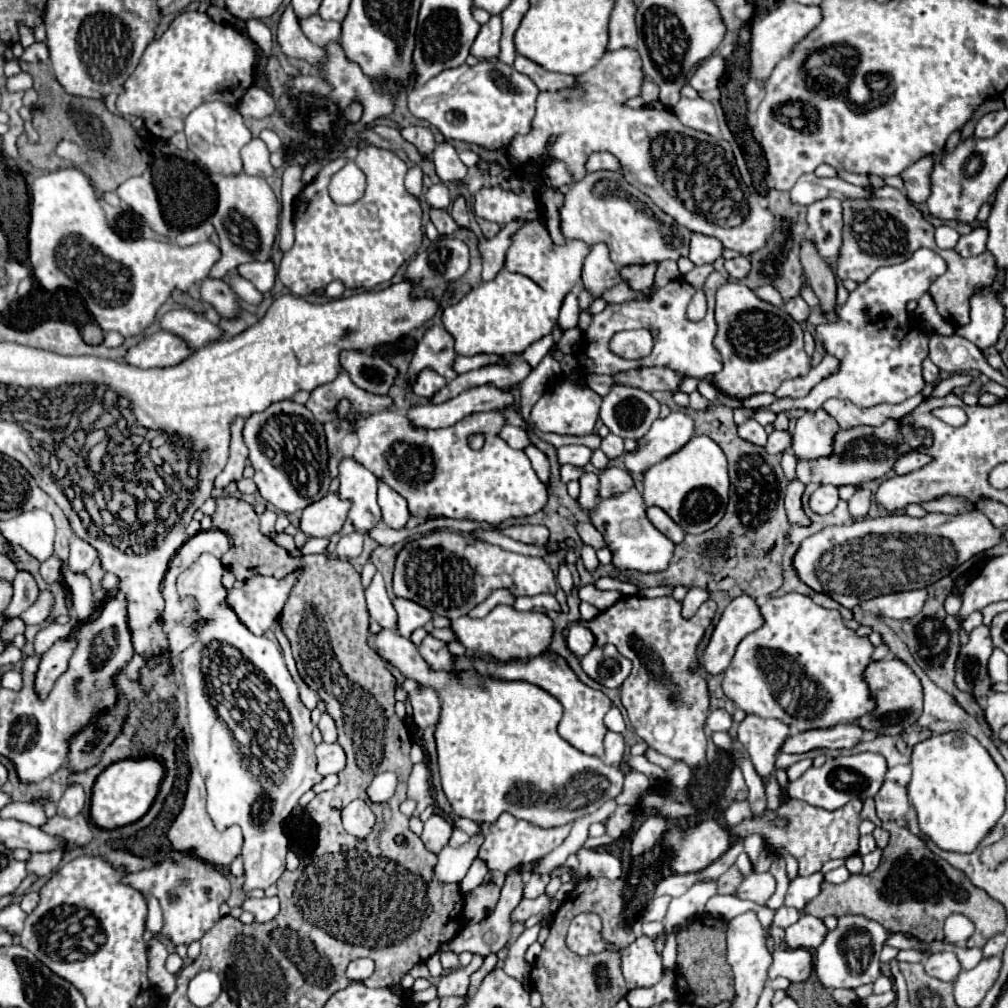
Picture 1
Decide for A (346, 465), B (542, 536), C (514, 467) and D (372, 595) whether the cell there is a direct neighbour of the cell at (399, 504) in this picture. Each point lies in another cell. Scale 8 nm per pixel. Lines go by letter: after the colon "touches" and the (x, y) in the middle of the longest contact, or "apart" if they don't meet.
A: touches (378, 503)
B: apart
C: touches (399, 493)
D: apart

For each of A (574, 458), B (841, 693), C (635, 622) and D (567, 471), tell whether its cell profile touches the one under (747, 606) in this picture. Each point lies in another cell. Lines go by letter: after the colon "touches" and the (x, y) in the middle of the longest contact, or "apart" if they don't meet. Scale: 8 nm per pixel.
A: apart
B: touches (747, 634)
C: touches (700, 669)
D: apart

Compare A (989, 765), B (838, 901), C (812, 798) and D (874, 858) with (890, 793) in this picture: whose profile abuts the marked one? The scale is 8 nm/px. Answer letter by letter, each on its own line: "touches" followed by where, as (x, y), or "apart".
A: touches (907, 797)
B: touches (893, 820)
C: touches (879, 788)
D: apart

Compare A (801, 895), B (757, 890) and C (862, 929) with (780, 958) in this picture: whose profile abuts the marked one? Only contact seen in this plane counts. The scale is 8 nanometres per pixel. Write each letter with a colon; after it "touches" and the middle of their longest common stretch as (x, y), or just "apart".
A: apart
B: apart
C: touches (813, 961)

